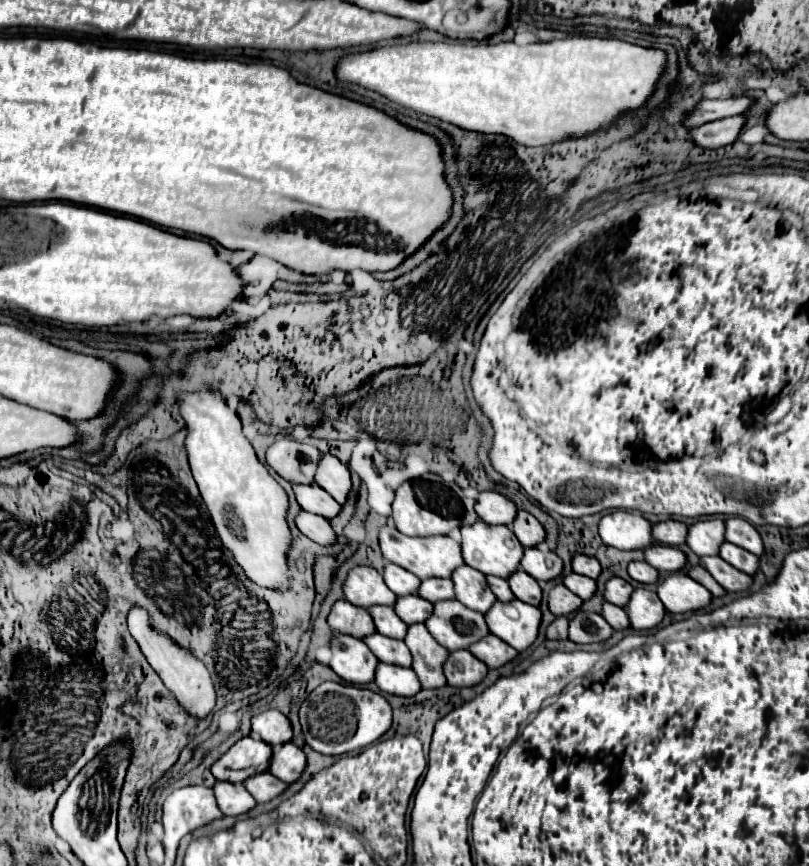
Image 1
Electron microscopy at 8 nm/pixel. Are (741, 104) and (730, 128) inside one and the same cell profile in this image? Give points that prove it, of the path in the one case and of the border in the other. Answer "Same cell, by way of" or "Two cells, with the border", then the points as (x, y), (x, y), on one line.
Two cells, with the border (693, 127), (702, 126), (702, 124), (708, 122), (715, 122), (716, 120), (721, 120), (722, 118), (729, 118), (732, 116), (742, 115)

